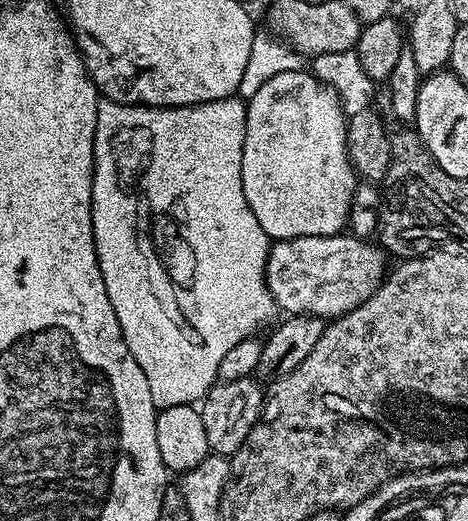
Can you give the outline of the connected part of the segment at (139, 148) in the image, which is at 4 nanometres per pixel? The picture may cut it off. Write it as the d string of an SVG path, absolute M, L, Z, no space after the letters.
M237 95L225 96L222 100L213 100L203 104L191 104L189 108L147 108L145 104L121 104L115 100L99 99L96 110L96 134L94 135L94 181L92 182L92 234L94 235L94 245L96 246L96 258L100 266L100 274L104 278L104 290L108 290L108 302L112 302L112 310L116 310L116 318L120 322L120 330L124 334L124 342L136 358L140 370L144 370L144 378L148 378L148 391L152 394L152 402L155 409L161 410L168 406L180 406L181 404L197 405L206 399L210 389L214 387L218 380L218 367L220 361L224 359L224 354L232 350L232 346L240 346L240 342L251 339L255 335L257 328L262 328L276 313L276 305L273 294L266 287L266 257L270 252L272 241L264 234L264 226L256 222L256 218L250 209L248 198L244 198L244 186L242 185L242 151L246 149L246 105L245 99L238 100Z

